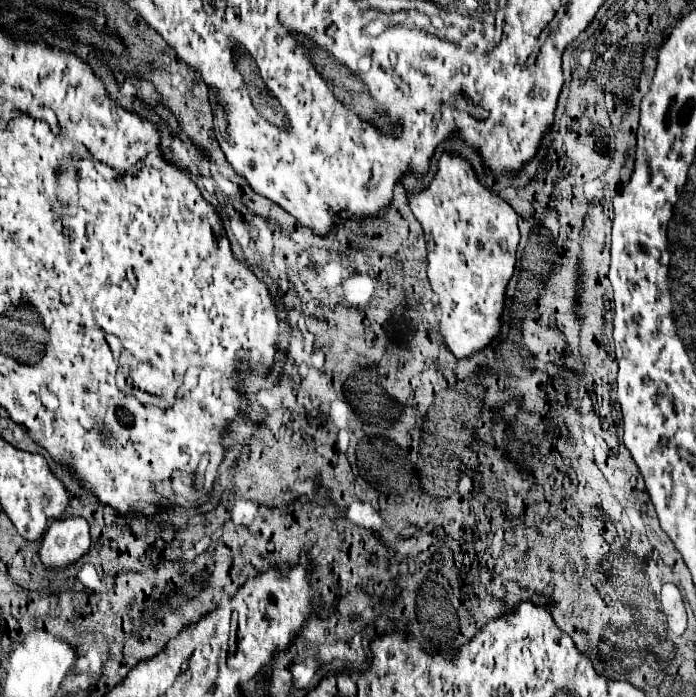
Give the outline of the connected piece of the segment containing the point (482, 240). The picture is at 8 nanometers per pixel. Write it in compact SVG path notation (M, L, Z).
M453 151L441 153L437 171L429 187L421 189L419 193L417 191L409 193L407 203L425 231L425 241L429 251L429 281L435 291L433 301L441 309L439 333L455 357L467 357L479 351L481 347L487 347L489 341L499 331L503 295L513 275L515 249L519 243L517 213L507 201L503 201L495 191L491 191L481 183L473 165L465 157Z

